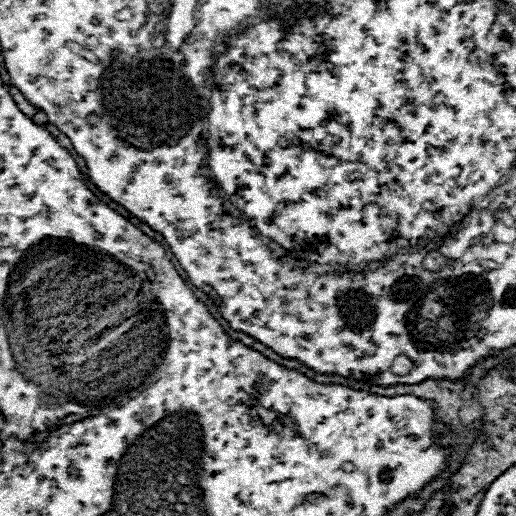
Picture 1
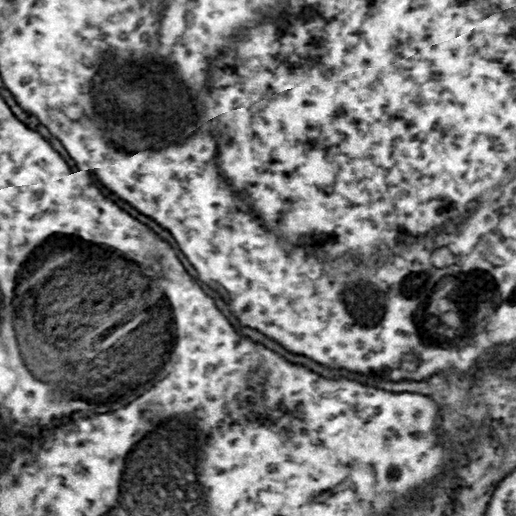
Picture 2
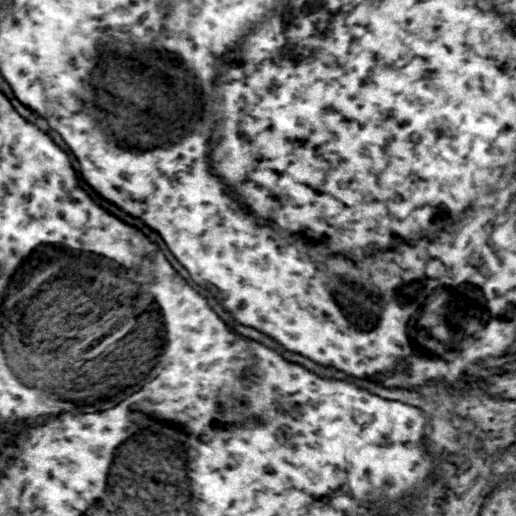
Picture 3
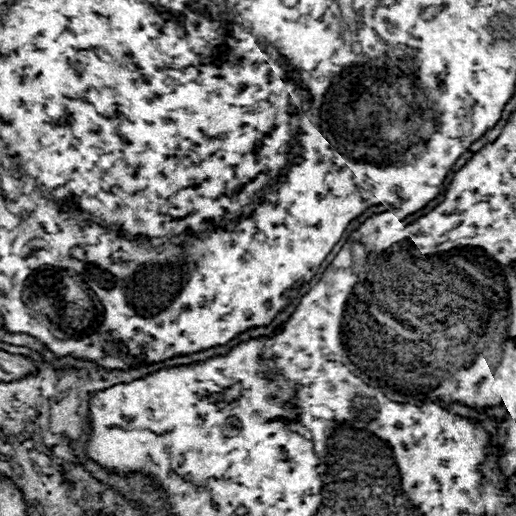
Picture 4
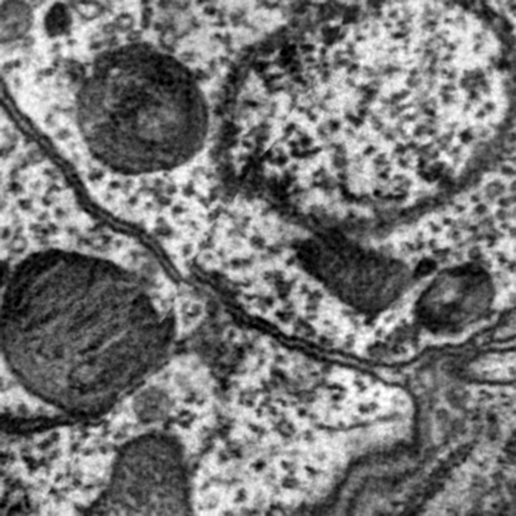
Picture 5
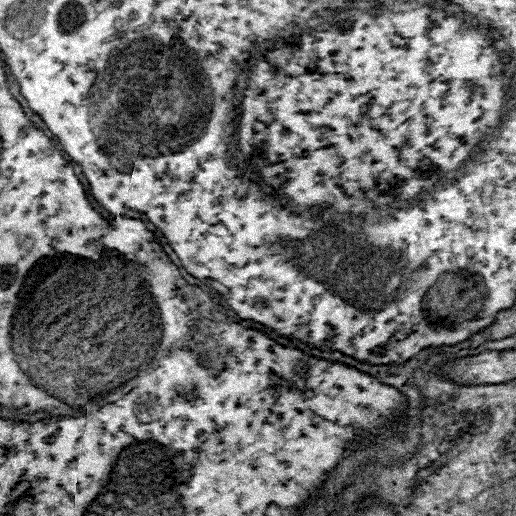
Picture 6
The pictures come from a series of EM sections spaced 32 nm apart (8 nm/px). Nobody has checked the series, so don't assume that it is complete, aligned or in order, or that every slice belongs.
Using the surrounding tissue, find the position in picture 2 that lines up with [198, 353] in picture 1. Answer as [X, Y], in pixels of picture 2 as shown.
[206, 350]

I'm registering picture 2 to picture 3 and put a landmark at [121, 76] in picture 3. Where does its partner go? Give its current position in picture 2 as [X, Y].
[118, 83]

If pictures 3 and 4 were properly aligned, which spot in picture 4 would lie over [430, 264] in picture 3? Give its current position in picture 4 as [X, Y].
[81, 250]

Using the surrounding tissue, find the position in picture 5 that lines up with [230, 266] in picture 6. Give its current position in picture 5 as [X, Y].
[238, 261]

